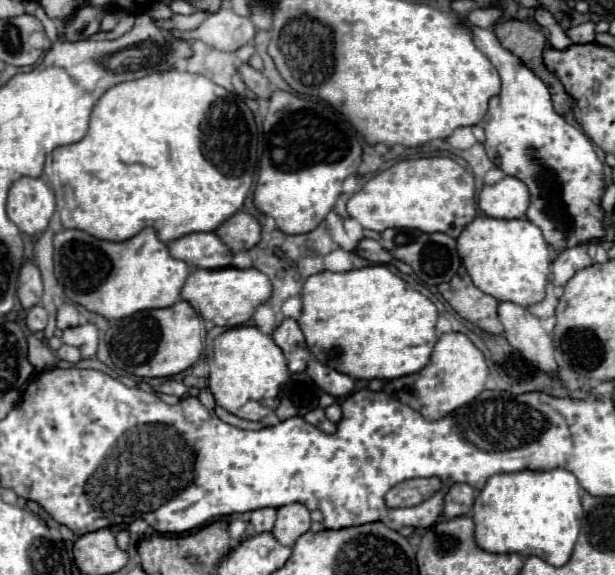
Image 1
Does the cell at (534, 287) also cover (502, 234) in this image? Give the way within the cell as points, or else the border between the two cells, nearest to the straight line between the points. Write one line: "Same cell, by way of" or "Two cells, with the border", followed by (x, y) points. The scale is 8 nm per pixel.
Same cell, by way of (535, 286), (529, 268)

